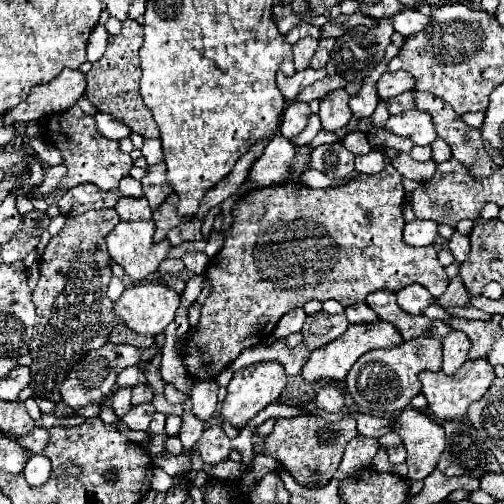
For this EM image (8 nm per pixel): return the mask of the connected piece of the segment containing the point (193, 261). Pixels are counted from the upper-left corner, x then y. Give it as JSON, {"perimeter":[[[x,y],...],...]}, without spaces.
{"perimeter":[[[191,252],[183,256],[183,262],[185,262],[185,268],[191,270],[193,274],[205,274],[209,258],[205,256],[205,252]]]}

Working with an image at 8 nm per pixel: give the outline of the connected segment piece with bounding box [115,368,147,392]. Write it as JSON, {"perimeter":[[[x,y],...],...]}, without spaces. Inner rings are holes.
{"perimeter":[[[125,368],[121,374],[119,374],[119,380],[117,380],[117,388],[115,388],[115,392],[119,390],[119,388],[123,388],[123,386],[127,386],[127,388],[133,388],[133,386],[137,386],[137,384],[145,384],[147,380],[145,380],[145,376],[143,376],[143,372],[139,370],[139,368]]]}

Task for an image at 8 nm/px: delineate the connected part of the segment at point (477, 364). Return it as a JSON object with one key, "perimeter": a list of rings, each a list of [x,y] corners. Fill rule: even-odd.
{"perimeter":[[[467,360],[455,374],[445,376],[443,372],[419,372],[419,380],[423,384],[421,392],[429,402],[429,410],[437,420],[455,420],[465,416],[467,406],[475,400],[479,400],[487,388],[491,386],[491,380],[495,378],[493,366],[487,364],[487,360]]]}

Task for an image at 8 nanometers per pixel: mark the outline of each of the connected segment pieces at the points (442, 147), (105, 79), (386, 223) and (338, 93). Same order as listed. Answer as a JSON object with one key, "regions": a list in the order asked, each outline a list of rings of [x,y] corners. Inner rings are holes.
{"regions":[[[[437,138],[435,142],[431,142],[431,148],[433,148],[433,160],[435,160],[437,164],[447,162],[447,160],[451,158],[451,150],[449,150],[447,142],[443,142],[441,138]]],[[[135,20],[123,22],[123,30],[117,36],[109,38],[107,50],[101,60],[93,64],[93,68],[85,74],[87,78],[87,100],[99,110],[115,116],[123,124],[127,124],[135,134],[143,138],[159,138],[159,128],[145,108],[143,98],[139,94],[139,80],[141,80],[141,62],[139,62],[139,48],[143,44],[143,26]]],[[[387,164],[385,170],[381,170],[379,174],[359,174],[355,180],[351,180],[351,182],[347,182],[343,186],[333,186],[333,188],[329,186],[329,188],[313,190],[313,188],[307,188],[301,182],[285,182],[285,184],[273,184],[273,186],[267,186],[267,188],[255,188],[249,194],[245,194],[233,206],[233,226],[231,226],[231,232],[225,236],[225,246],[221,248],[221,252],[215,258],[211,258],[209,270],[205,274],[205,278],[211,284],[211,294],[209,294],[209,298],[203,304],[201,320],[199,320],[197,328],[187,334],[187,346],[185,346],[185,368],[187,368],[187,374],[193,380],[211,380],[211,378],[215,378],[225,366],[229,366],[239,356],[241,350],[245,350],[249,346],[255,346],[261,340],[265,340],[267,336],[271,336],[275,324],[279,322],[279,318],[285,312],[289,312],[289,310],[293,310],[297,306],[303,306],[307,300],[313,300],[313,298],[321,300],[321,302],[333,298],[333,300],[341,302],[343,306],[351,306],[355,302],[365,300],[365,296],[369,292],[375,292],[375,290],[399,292],[401,288],[405,288],[409,284],[415,284],[415,282],[425,286],[435,298],[439,298],[445,292],[449,282],[447,282],[443,266],[437,260],[437,252],[429,250],[431,246],[415,248],[415,246],[409,246],[409,244],[403,242],[403,226],[405,226],[405,220],[403,220],[403,200],[405,200],[405,188],[401,186],[401,182],[403,182],[403,176],[395,168],[391,168],[391,164]]],[[[337,88],[329,92],[321,100],[321,110],[319,118],[323,124],[323,130],[331,130],[339,136],[339,140],[345,138],[347,134],[347,122],[351,118],[351,108],[349,108],[349,94],[345,88]]]]}

